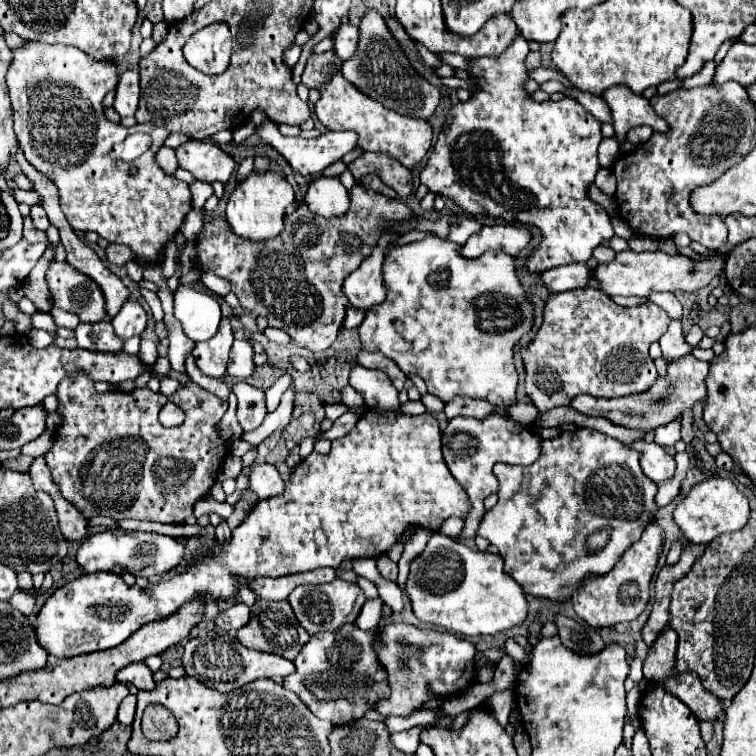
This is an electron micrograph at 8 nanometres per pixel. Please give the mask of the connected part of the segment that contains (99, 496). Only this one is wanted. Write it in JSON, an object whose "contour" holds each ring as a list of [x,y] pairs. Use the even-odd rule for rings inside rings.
{"contour":[[[86,375],[66,377],[56,395],[60,399],[58,411],[62,415],[62,425],[56,431],[52,449],[46,453],[46,463],[62,497],[70,501],[86,519],[104,515],[116,521],[148,519],[158,523],[182,523],[188,515],[192,515],[194,503],[208,495],[228,453],[226,441],[216,433],[216,423],[228,409],[226,399],[216,397],[190,379],[182,383],[170,397],[152,393],[150,389],[134,389],[132,393],[98,393],[94,391],[94,381],[90,381]],[[168,401],[176,403],[186,413],[186,421],[180,427],[166,429],[158,421],[158,413]]]}

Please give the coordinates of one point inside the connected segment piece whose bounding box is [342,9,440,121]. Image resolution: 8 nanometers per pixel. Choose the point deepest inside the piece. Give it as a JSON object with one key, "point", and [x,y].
{"point":[379,68]}

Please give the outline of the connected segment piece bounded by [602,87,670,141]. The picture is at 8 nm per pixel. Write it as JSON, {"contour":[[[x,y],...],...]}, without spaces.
{"contour":[[[614,87],[614,89],[608,89],[602,97],[612,109],[618,141],[624,141],[626,133],[636,125],[650,125],[654,131],[660,131],[660,133],[666,133],[670,129],[668,123],[656,115],[648,99],[644,99],[642,95],[630,93],[630,89]]]}

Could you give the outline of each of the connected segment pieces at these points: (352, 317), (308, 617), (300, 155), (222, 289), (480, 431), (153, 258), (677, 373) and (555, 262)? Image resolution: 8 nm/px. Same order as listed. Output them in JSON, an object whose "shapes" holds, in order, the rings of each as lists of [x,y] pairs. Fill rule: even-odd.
{"shapes":[[[[348,307],[348,309],[346,309],[346,317],[344,317],[342,327],[344,327],[344,329],[354,329],[354,327],[358,327],[358,325],[362,323],[364,315],[366,315],[366,313],[362,313],[362,311],[354,309],[354,307]]],[[[336,577],[334,581],[324,585],[300,585],[290,593],[288,601],[296,613],[296,619],[304,625],[304,629],[308,633],[320,633],[320,631],[336,631],[344,623],[354,623],[360,609],[360,597],[362,589],[356,583],[348,583]]],[[[266,119],[262,125],[256,127],[256,133],[260,135],[260,139],[264,143],[268,143],[270,147],[274,147],[288,163],[290,167],[300,173],[300,175],[316,175],[322,173],[328,165],[332,165],[334,161],[340,161],[342,155],[346,155],[348,151],[354,149],[354,133],[334,133],[334,131],[326,131],[324,135],[316,137],[316,139],[304,139],[304,137],[284,137],[278,131],[278,125],[274,125],[270,119]]],[[[204,273],[204,275],[202,275],[202,283],[204,283],[204,287],[206,287],[208,291],[212,291],[212,293],[216,293],[216,295],[220,295],[220,297],[224,297],[224,295],[230,293],[230,283],[228,283],[226,279],[214,275],[214,273]]],[[[490,415],[486,421],[474,421],[470,417],[454,417],[448,427],[442,431],[442,451],[444,461],[454,475],[454,479],[466,489],[472,509],[466,517],[466,525],[458,539],[474,539],[478,531],[478,523],[484,511],[484,499],[498,491],[498,479],[492,473],[496,461],[512,463],[512,465],[530,465],[538,459],[542,439],[536,437],[530,429],[522,429],[522,425],[514,425],[514,421],[506,421],[500,415]]],[[[28,41],[22,49],[14,51],[14,61],[8,69],[8,91],[14,107],[14,131],[26,159],[46,177],[50,177],[60,189],[62,211],[74,231],[94,231],[108,243],[128,245],[142,267],[156,265],[162,251],[184,223],[192,209],[192,195],[188,183],[178,181],[174,175],[166,175],[156,163],[156,153],[168,139],[170,131],[150,123],[138,123],[124,127],[112,123],[104,115],[102,99],[110,89],[118,85],[118,71],[112,61],[94,61],[80,49],[66,45],[46,45],[44,41]],[[144,131],[152,137],[152,147],[134,161],[138,167],[136,175],[130,175],[130,163],[116,161],[112,157],[112,145],[124,141],[130,133]]],[[[684,355],[674,359],[668,365],[668,377],[658,377],[654,387],[638,397],[616,397],[616,399],[596,399],[596,397],[574,397],[570,407],[582,415],[600,415],[616,425],[624,425],[630,429],[642,429],[644,433],[652,433],[656,427],[670,423],[686,409],[690,409],[696,401],[706,397],[706,375],[710,371],[708,361],[700,361],[692,355]]],[[[516,37],[510,49],[506,49],[502,55],[472,59],[470,73],[474,75],[478,89],[472,93],[470,101],[458,103],[450,109],[444,123],[446,129],[442,129],[434,153],[420,173],[420,181],[432,193],[450,197],[472,215],[486,213],[490,217],[502,217],[522,225],[536,225],[544,239],[528,259],[528,269],[544,271],[568,263],[588,261],[594,247],[614,237],[614,229],[604,207],[588,199],[588,185],[594,183],[594,177],[600,169],[598,145],[602,141],[602,123],[572,97],[544,103],[532,101],[530,93],[526,93],[522,85],[528,81],[526,55],[528,41],[524,37]]]]}

